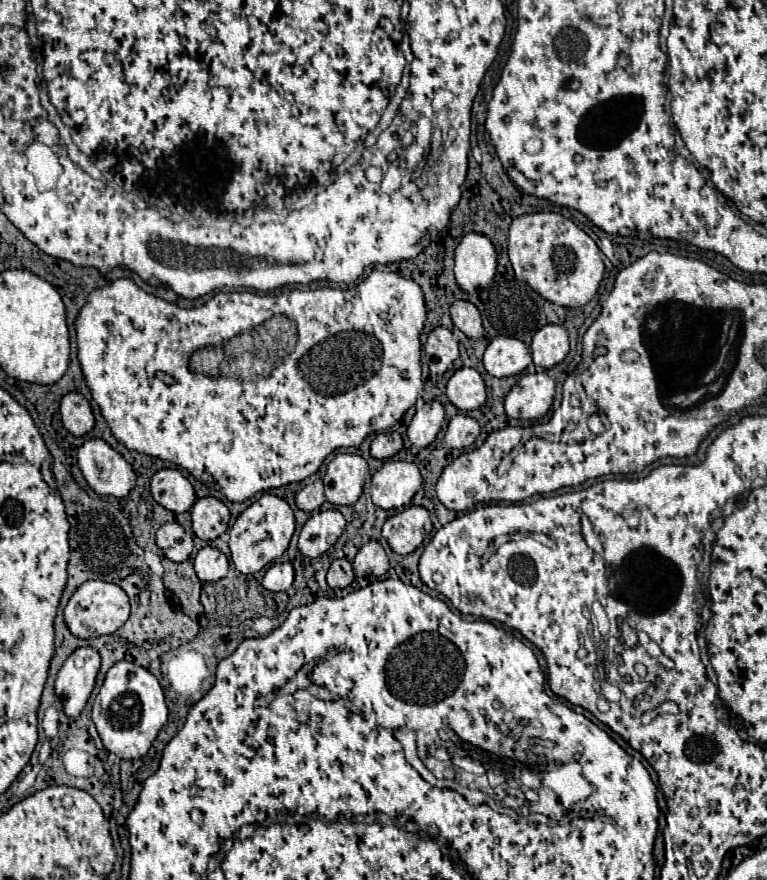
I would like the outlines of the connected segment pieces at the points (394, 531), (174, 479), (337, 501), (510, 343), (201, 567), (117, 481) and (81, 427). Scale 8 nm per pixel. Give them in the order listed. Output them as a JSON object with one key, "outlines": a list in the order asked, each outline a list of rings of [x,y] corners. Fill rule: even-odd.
{"outlines":[[[[411,506],[383,524],[383,536],[397,554],[411,554],[431,534],[431,516],[421,506]]],[[[165,468],[151,478],[151,496],[157,504],[173,514],[187,512],[195,504],[195,492],[191,482],[175,468]]],[[[337,454],[323,478],[327,500],[335,506],[353,506],[363,492],[367,474],[367,462],[359,454]]],[[[497,336],[489,342],[483,356],[485,370],[495,378],[521,374],[531,364],[531,352],[525,342],[509,336]]],[[[203,546],[197,552],[195,574],[199,576],[201,582],[217,582],[227,576],[227,570],[229,570],[229,560],[221,550],[213,546]]],[[[87,440],[77,450],[77,466],[83,472],[85,482],[99,496],[125,498],[135,486],[135,472],[131,464],[105,440]]],[[[69,392],[63,396],[59,412],[61,412],[61,424],[73,436],[85,436],[87,432],[91,432],[91,428],[95,424],[87,398],[83,398],[77,392]]]]}

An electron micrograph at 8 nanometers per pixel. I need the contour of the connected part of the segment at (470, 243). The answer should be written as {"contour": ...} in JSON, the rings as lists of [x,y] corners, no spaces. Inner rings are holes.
{"contour":[[[471,232],[455,250],[455,280],[463,292],[477,292],[489,286],[495,276],[497,254],[487,236]]]}

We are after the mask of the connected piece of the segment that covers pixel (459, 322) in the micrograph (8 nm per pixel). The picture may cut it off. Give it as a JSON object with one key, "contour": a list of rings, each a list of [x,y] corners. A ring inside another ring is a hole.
{"contour":[[[459,300],[451,306],[451,318],[455,328],[459,328],[467,338],[483,338],[485,328],[481,322],[479,310],[465,300]]]}

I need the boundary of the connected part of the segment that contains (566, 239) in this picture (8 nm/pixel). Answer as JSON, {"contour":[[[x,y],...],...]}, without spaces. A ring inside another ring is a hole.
{"contour":[[[553,212],[525,214],[511,222],[509,260],[519,280],[527,282],[545,300],[567,308],[585,306],[597,294],[605,274],[597,244],[569,218]],[[527,264],[533,268],[527,270]]]}

